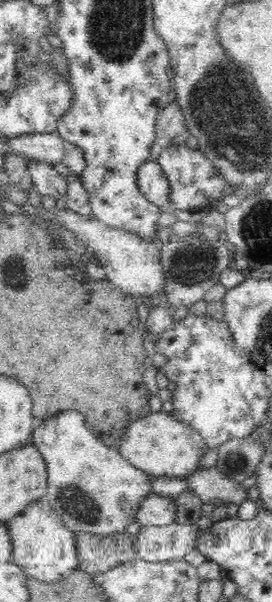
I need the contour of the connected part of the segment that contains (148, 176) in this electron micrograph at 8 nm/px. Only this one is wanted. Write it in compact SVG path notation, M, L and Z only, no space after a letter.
M145 161L145 165L140 168L137 183L141 192L145 193L145 197L153 201L153 204L161 208L173 208L171 182L157 161Z

